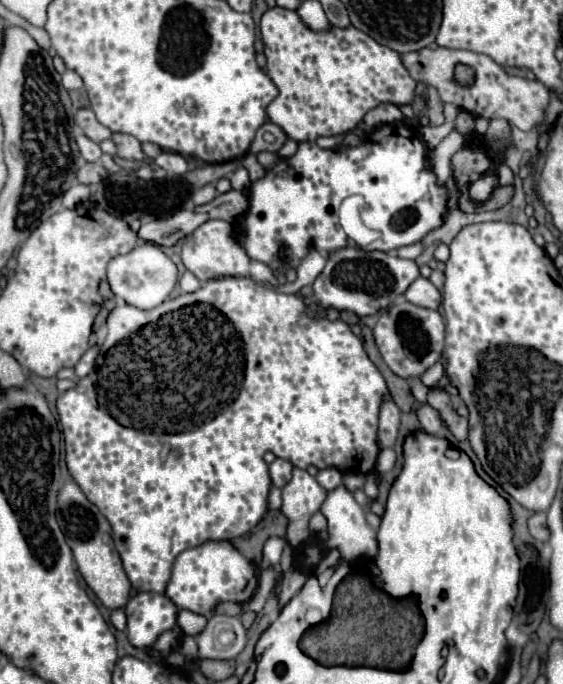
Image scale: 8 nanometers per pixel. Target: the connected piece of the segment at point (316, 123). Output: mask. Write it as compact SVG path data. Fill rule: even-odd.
M269 8L259 24L259 32L265 44L267 76L277 86L277 98L267 106L267 116L277 124L287 138L295 142L315 142L319 136L339 136L353 130L363 116L383 102L409 104L415 94L415 80L403 68L401 56L391 48L377 44L365 32L357 28L331 28L329 32L313 32L307 28L295 10Z

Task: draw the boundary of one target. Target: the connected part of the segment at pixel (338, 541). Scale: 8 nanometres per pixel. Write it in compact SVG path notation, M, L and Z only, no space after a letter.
M339 486L335 490L331 490L323 502L323 514L329 522L329 540L327 542L315 542L319 546L307 546L307 556L305 554L297 554L297 560L301 560L303 564L307 566L313 566L321 560L321 546L327 546L327 548L339 548L341 552L341 558L345 562L353 562L355 558L359 556L369 556L369 558L375 558L377 554L377 532L367 524L365 520L365 512L363 508L355 502L353 494L345 488L345 486Z

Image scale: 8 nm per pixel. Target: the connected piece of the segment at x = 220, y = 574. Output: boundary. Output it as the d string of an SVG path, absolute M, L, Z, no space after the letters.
M207 542L177 556L167 586L167 596L177 602L179 608L207 616L219 602L247 602L251 596L251 582L255 584L255 572L251 572L251 564L231 542Z

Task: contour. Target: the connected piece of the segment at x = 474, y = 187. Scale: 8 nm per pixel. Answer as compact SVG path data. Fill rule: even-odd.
M481 174L473 184L471 184L471 198L477 202L483 202L489 198L489 194L493 192L493 186L497 186L497 178L491 174Z

